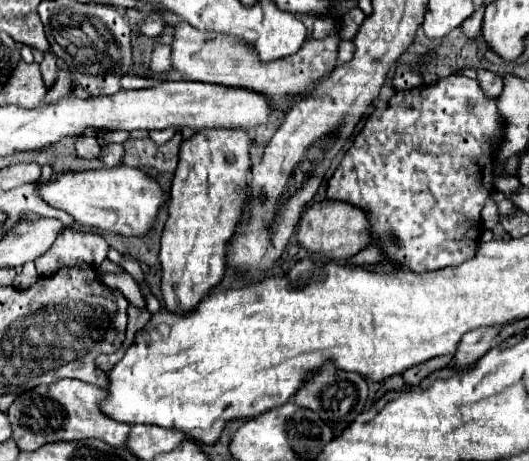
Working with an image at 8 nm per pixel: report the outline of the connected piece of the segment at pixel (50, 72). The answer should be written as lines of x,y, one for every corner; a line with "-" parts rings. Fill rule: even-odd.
45,53
45,59
41,63
41,73
43,73
43,81
47,85
47,89
51,89
51,85
55,83
57,77
57,61
53,53

